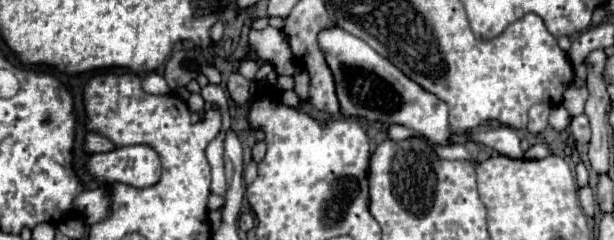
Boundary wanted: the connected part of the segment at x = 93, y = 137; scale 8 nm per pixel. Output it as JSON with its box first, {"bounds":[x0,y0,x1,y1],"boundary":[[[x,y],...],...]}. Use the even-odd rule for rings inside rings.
{"bounds":[85,132,115,154],"boundary":[[[89,132],[85,136],[85,150],[89,154],[95,154],[95,152],[111,152],[113,148],[115,148],[115,144],[111,140],[107,140],[105,136],[101,136],[101,134]]]}

